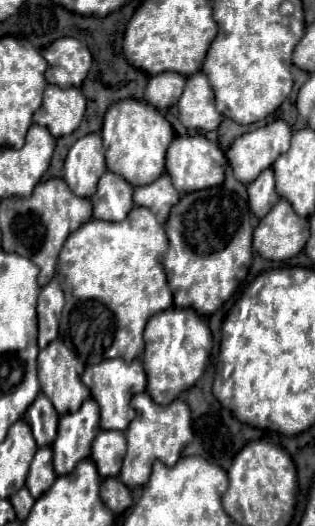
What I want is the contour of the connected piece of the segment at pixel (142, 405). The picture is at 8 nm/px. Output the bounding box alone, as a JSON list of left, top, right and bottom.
[119,392,193,488]

